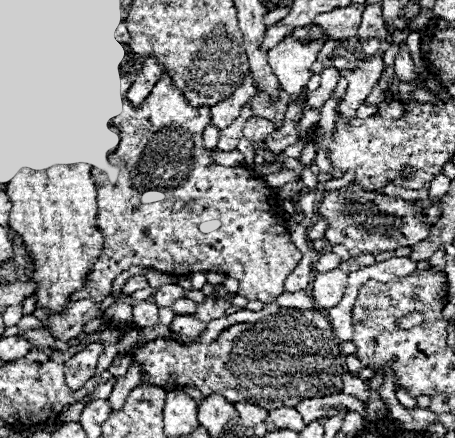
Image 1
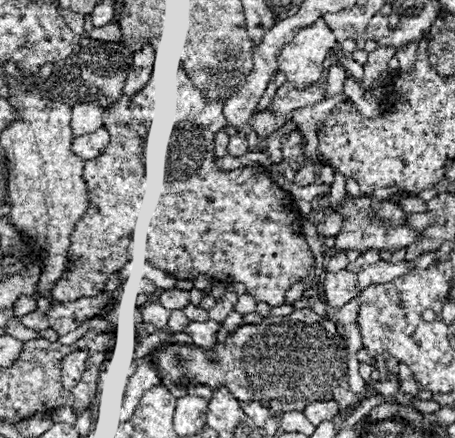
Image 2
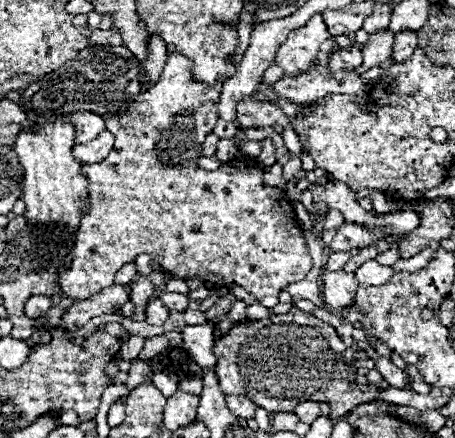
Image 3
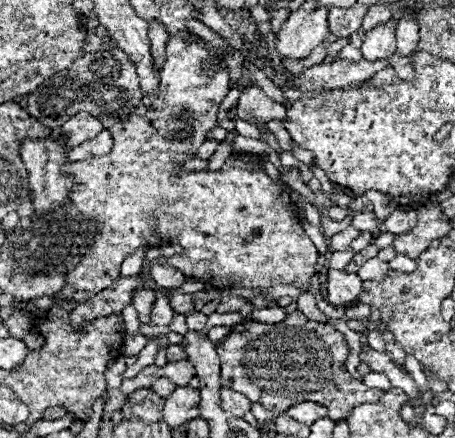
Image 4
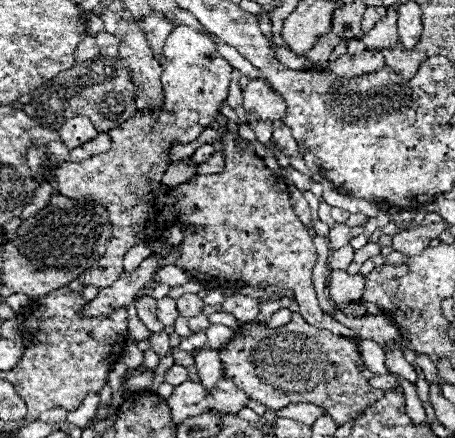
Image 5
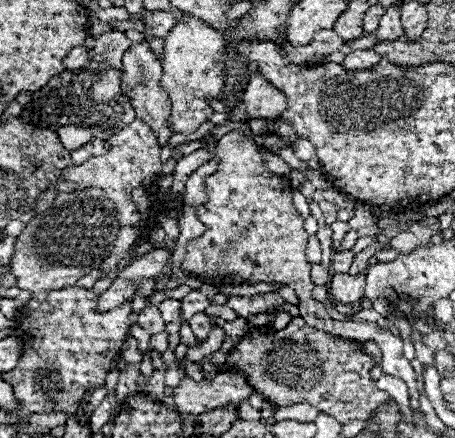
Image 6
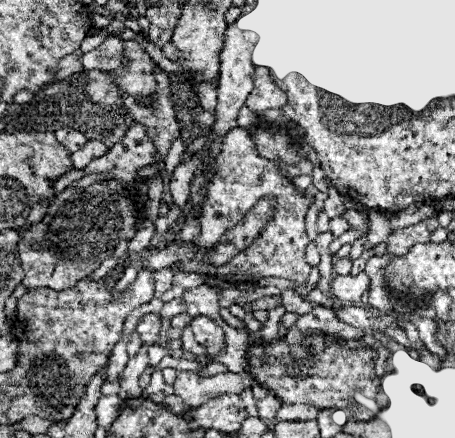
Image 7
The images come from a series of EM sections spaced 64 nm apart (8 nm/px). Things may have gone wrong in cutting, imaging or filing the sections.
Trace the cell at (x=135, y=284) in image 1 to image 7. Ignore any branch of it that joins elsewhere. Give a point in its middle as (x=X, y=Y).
(x=150, y=327)

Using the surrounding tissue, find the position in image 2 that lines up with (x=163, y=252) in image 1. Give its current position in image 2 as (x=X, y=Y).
(x=167, y=253)

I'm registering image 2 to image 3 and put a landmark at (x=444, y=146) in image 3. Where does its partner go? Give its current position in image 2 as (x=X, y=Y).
(x=446, y=146)

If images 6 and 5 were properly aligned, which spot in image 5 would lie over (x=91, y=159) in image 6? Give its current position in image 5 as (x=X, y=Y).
(x=91, y=159)

